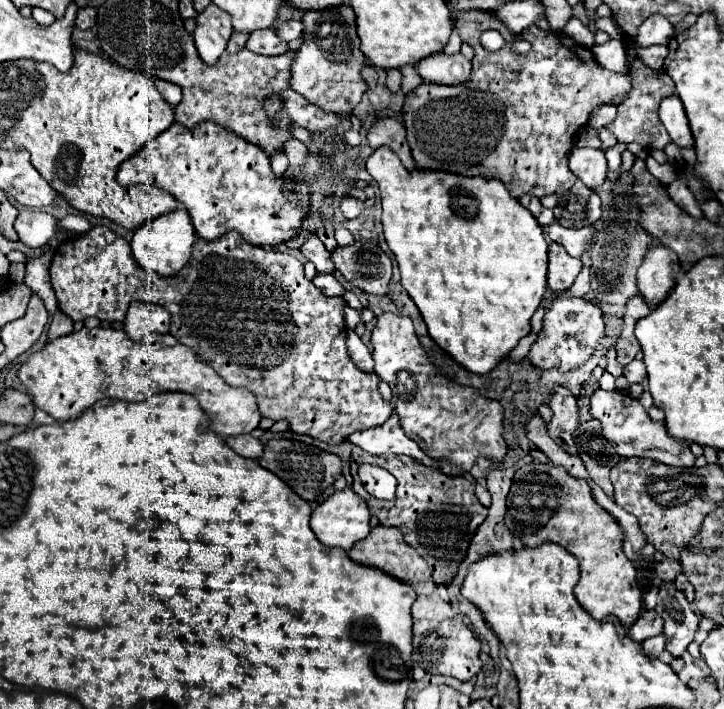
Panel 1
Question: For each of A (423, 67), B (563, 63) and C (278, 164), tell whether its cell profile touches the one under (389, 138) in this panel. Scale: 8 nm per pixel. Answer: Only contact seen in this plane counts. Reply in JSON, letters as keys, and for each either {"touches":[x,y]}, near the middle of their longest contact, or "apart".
{"A":"apart","B":{"touches":[408,142]},"C":"apart"}

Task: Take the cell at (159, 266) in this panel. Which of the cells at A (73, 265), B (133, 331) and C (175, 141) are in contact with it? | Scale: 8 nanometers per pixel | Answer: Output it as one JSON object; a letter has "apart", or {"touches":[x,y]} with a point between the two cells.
{"A":{"touches":[157,273]},"B":"apart","C":{"touches":[190,219]}}

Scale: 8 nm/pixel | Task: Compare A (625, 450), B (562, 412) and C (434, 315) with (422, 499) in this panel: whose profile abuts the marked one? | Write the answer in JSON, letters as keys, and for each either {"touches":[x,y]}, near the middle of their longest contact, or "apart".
{"A":"apart","B":"apart","C":"apart"}

